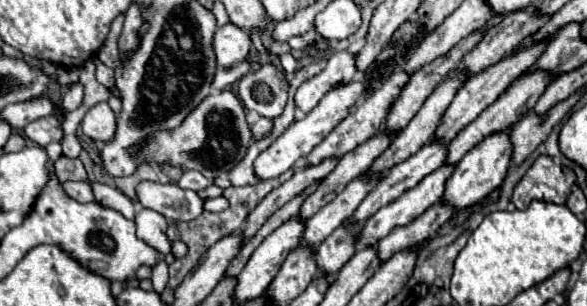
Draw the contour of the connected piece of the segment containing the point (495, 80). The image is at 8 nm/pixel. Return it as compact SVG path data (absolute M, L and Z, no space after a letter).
M535 43L529 49L521 49L515 55L503 57L499 63L491 65L483 73L469 77L461 85L459 93L453 97L451 105L447 107L447 113L443 113L443 125L439 125L439 129L435 131L435 137L447 137L447 141L453 141L457 137L459 129L463 129L463 125L469 125L471 121L475 121L475 117L479 117L479 113L483 109L487 109L495 101L495 97L499 97L499 93L503 93L503 89L507 89L507 85L511 85L515 81L515 77L519 77L529 65L533 65L537 61L537 57L543 53L543 49L545 49L545 43Z

